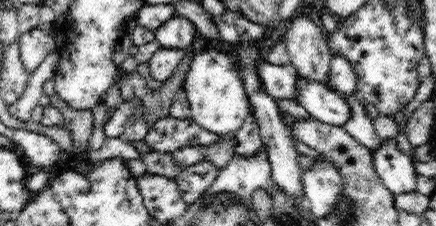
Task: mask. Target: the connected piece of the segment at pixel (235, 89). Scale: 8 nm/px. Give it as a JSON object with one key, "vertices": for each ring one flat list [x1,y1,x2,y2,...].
{"vertices":[[203,51,195,55,185,73,182,88,186,94,192,121,216,135,234,135,235,131,252,115,241,71,231,53]]}

